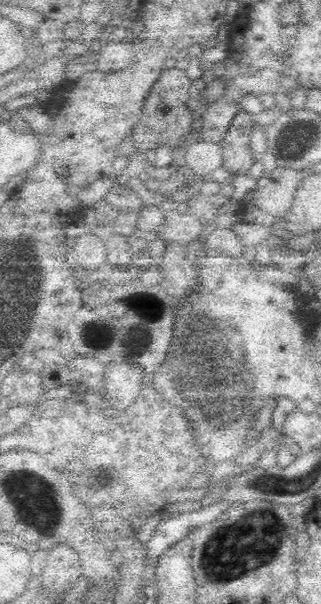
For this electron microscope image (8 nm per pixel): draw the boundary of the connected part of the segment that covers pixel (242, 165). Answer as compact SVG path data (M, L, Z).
M241 108L241 111L233 117L231 125L221 141L223 152L222 167L231 173L245 173L247 167L253 163L250 146L250 133L253 129L255 117L249 115Z

